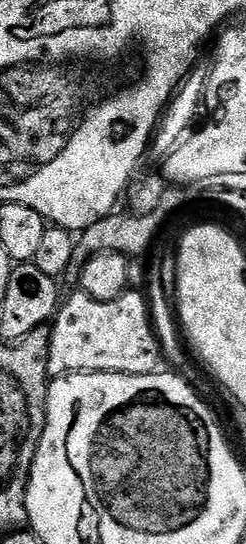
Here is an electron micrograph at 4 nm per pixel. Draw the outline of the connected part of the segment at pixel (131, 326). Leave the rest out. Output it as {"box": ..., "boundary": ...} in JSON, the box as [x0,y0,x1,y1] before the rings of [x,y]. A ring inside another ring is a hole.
{"box":[47,288,161,379],"boundary":[[[135,288],[117,300],[93,300],[74,292],[62,299],[50,327],[51,343],[47,372],[52,379],[68,372],[80,374],[153,374],[160,369],[161,347],[152,321],[149,302]]]}

